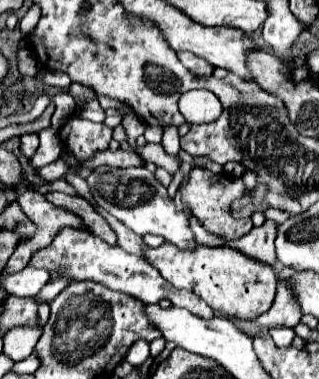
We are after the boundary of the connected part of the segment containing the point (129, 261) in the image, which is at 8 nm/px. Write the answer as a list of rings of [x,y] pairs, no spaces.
[[[77,228],[61,230],[47,248],[39,250],[31,258],[29,266],[49,270],[53,274],[51,276],[53,280],[57,280],[61,276],[71,276],[75,280],[93,280],[93,282],[101,282],[101,284],[109,286],[111,290],[127,292],[127,294],[143,300],[145,304],[157,304],[159,300],[167,298],[167,300],[171,300],[173,306],[185,308],[195,316],[213,318],[213,310],[199,296],[173,288],[169,282],[163,280],[163,276],[157,272],[157,268],[153,268],[151,264],[145,264],[145,260],[141,260],[139,256],[127,254],[119,246],[105,244],[101,238],[91,236],[91,232],[87,232],[87,230],[77,230]]]

